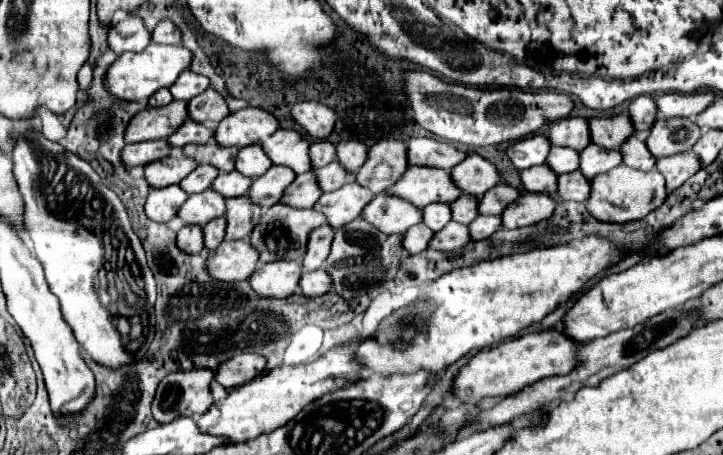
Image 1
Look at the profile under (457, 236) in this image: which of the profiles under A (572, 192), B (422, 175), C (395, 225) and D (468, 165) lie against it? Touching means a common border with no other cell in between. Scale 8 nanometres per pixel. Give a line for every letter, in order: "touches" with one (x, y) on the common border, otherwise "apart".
A: apart
B: apart
C: apart
D: apart

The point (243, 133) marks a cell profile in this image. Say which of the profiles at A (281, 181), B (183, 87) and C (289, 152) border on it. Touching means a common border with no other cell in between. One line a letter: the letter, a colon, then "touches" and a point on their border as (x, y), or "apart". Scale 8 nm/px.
A: apart
B: apart
C: touches (267, 135)

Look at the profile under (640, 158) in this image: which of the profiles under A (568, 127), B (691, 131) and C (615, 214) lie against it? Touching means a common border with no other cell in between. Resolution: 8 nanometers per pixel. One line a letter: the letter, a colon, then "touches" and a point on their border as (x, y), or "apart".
A: apart
B: touches (649, 151)
C: touches (637, 168)

